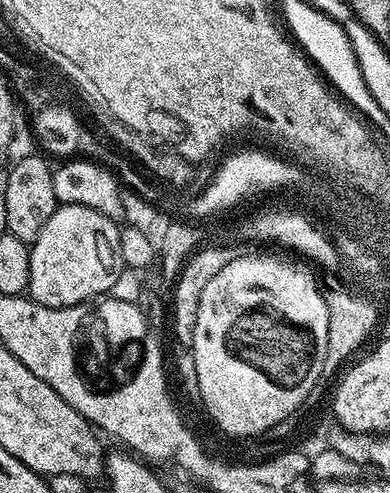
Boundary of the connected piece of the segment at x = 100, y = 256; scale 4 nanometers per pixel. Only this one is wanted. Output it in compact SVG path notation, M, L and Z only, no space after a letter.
M61 204L42 234L33 240L30 254L30 282L27 295L34 302L51 308L69 308L103 297L124 268L120 253L120 228L117 221L86 206Z

